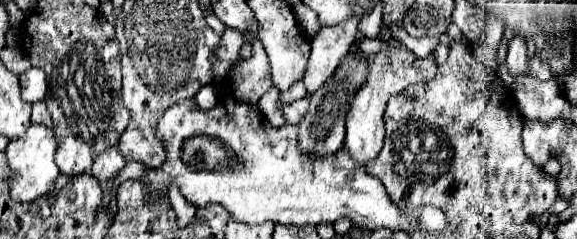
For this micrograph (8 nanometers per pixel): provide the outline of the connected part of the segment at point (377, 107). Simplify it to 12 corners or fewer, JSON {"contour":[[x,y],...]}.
{"contour":[[401,43],[369,55],[367,81],[351,101],[345,147],[361,165],[385,137],[393,95],[433,79],[433,53]]}

